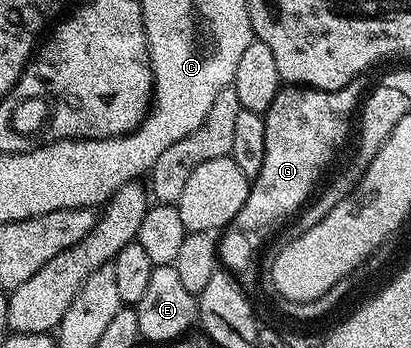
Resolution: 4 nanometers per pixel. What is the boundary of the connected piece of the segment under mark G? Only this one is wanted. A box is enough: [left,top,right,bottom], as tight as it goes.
[218,77,364,291]

